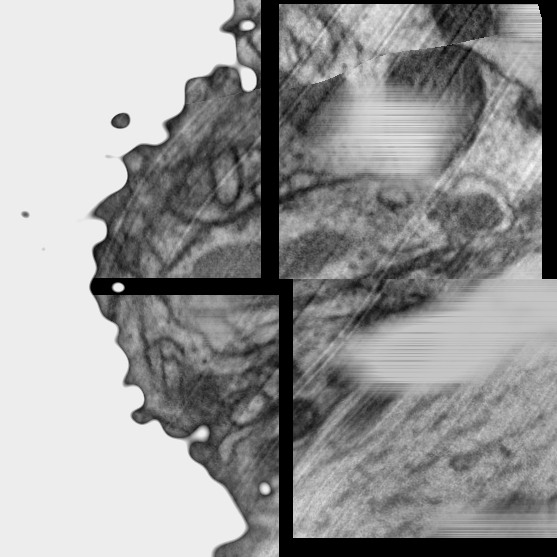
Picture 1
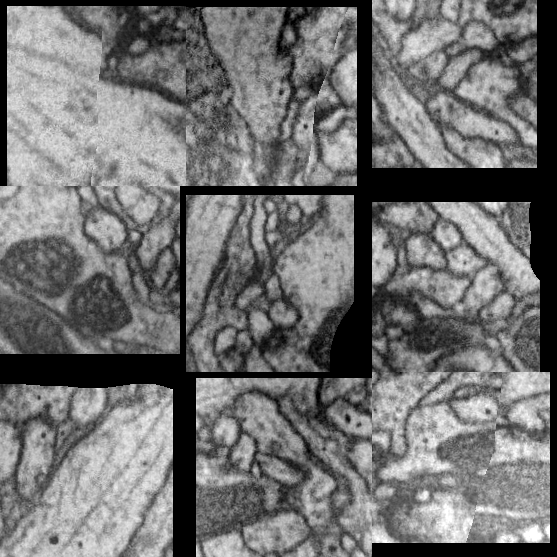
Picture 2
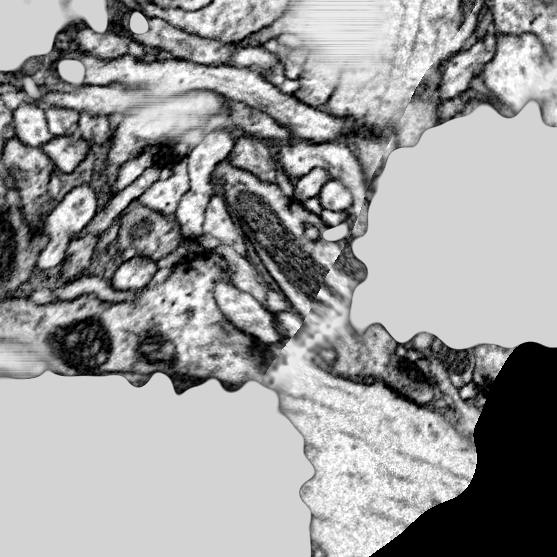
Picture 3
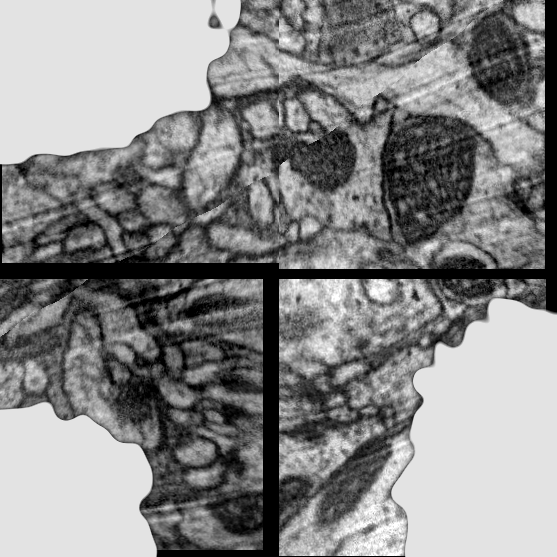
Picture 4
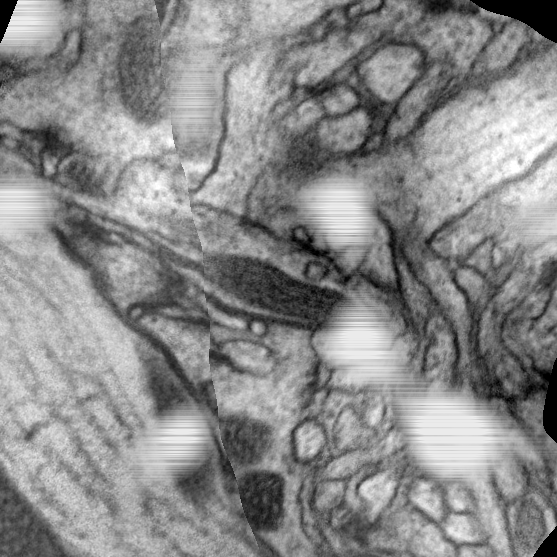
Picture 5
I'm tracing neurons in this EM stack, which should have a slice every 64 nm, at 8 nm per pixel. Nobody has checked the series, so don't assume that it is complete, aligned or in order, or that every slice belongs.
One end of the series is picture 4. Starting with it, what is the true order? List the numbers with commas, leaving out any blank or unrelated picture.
4, 1, 3, 5, 2

